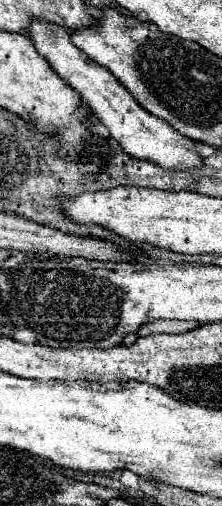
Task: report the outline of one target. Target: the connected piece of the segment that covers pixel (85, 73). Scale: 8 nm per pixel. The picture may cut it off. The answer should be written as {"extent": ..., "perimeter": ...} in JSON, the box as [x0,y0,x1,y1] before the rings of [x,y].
{"extent":[26,20,202,170],"perimeter":[[[30,20],[26,30],[38,54],[48,60],[50,68],[80,94],[82,102],[98,116],[98,120],[106,126],[110,136],[124,148],[126,154],[156,162],[166,170],[184,170],[202,164],[202,158],[194,152],[194,142],[190,138],[176,132],[162,118],[144,112],[144,108],[138,106],[134,96],[130,96],[130,92],[114,78],[110,70],[94,64],[94,60],[90,60],[84,52],[80,52],[80,48],[72,44],[64,28],[58,28],[58,24],[46,24],[46,20]]]}

